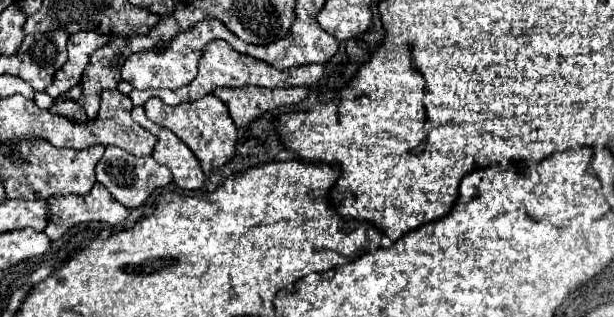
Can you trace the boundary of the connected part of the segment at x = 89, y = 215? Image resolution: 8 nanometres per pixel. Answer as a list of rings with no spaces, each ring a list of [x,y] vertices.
[[[95,183],[87,195],[57,195],[47,199],[49,225],[45,227],[45,235],[49,239],[59,239],[69,227],[87,223],[87,221],[105,221],[109,225],[119,225],[127,217],[127,209]]]

